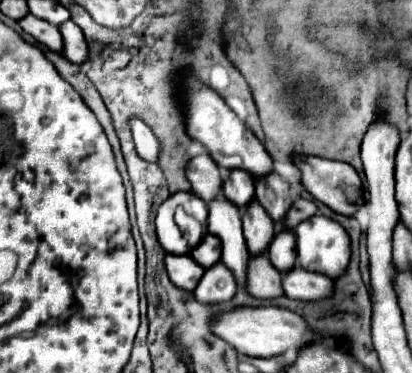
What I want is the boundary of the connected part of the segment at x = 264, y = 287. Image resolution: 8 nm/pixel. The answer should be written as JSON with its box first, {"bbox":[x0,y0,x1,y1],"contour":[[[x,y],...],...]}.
{"bbox":[247,254,285,300],"contour":[[[267,254],[249,260],[247,292],[259,300],[273,300],[285,294],[281,284],[281,274],[277,268],[273,268]]]}

